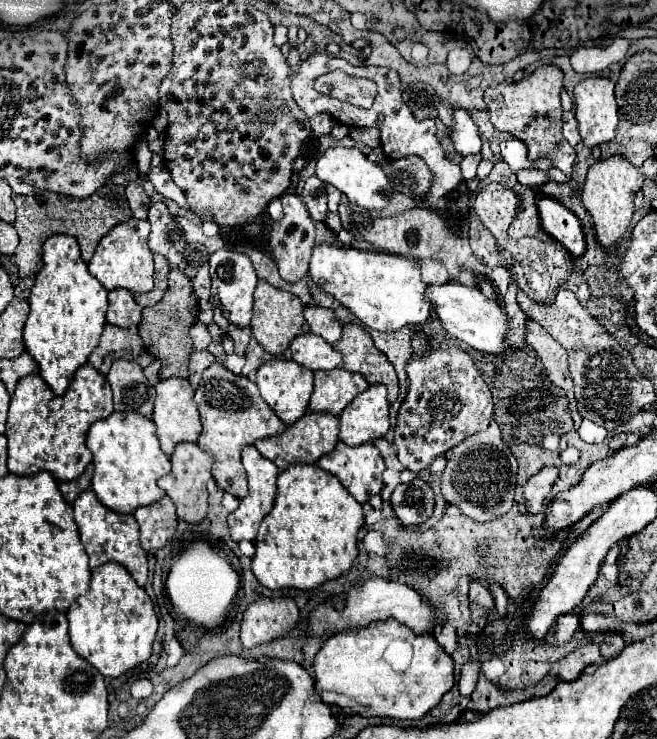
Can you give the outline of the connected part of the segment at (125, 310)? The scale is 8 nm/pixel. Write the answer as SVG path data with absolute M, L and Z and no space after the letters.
M117 288L109 292L107 322L119 328L137 326L141 322L141 306L133 300L133 294L129 290Z

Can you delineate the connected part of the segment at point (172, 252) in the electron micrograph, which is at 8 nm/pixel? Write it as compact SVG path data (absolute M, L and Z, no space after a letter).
M163 202L151 204L147 220L151 222L151 234L149 234L151 252L163 254L171 264L179 266L183 262L185 238L177 220L169 214Z

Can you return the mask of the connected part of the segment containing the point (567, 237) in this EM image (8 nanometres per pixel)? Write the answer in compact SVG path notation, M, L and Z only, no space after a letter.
M539 198L539 216L543 230L561 242L573 256L581 256L585 252L585 236L577 216L565 208L561 202L553 198Z

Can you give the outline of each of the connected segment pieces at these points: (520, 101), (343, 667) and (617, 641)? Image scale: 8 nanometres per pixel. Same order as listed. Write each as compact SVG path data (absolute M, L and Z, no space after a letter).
M539 66L531 76L511 82L511 84L497 84L487 88L485 104L491 116L491 124L501 130L509 132L513 138L525 142L529 154L527 158L533 162L537 158L551 158L553 164L571 174L575 162L575 148L567 144L561 134L561 94L563 90L563 72L557 66Z
M393 618L377 620L365 628L355 628L353 632L341 632L327 638L323 648L315 656L313 668L317 694L323 696L327 704L335 704L343 712L357 716L389 716L415 720L435 708L443 694L449 692L455 684L453 658L435 642L435 638L417 636L411 628Z
M611 634L611 636L607 636L607 638L603 640L603 644L601 644L601 654L603 654L605 658L613 658L613 656L617 656L617 654L623 650L623 646L625 646L623 638L621 638L619 634Z

